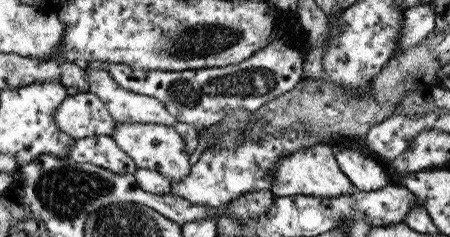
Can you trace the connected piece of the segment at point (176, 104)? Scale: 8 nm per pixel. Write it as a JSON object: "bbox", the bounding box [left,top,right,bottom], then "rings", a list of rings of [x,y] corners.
{"bbox":[83,32,304,129],"rings":[[[275,32],[274,39],[266,45],[263,49],[254,53],[254,56],[239,62],[236,65],[228,65],[224,68],[205,68],[187,71],[146,71],[146,69],[132,69],[126,63],[108,63],[106,61],[88,61],[83,63],[84,69],[96,68],[104,70],[112,76],[112,80],[120,87],[133,92],[135,95],[148,96],[158,99],[166,111],[174,116],[180,123],[190,123],[195,125],[198,129],[204,126],[214,126],[222,121],[229,112],[238,111],[258,111],[266,103],[274,100],[276,97],[282,96],[291,89],[296,87],[296,84],[304,79],[303,76],[303,59],[300,56],[300,51],[296,49],[295,43],[289,43],[282,40],[277,32]]]}

